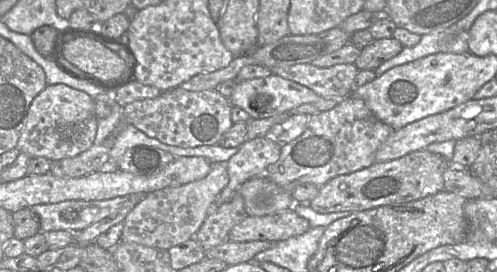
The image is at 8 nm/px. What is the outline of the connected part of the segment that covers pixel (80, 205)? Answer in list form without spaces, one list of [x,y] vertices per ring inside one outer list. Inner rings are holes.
[[[119,196],[104,200],[67,200],[53,204],[37,204],[31,209],[40,218],[41,231],[80,231],[117,210],[129,199]]]

